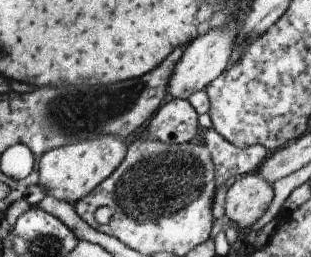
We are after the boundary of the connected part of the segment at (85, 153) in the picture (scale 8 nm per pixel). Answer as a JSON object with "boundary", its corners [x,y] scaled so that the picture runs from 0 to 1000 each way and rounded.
{"boundary":[[[354,521],[174,576],[135,603],[116,638],[125,665],[122,716],[148,728],[148,759],[228,794],[244,790],[322,724],[389,642],[405,599],[399,549]]]}

